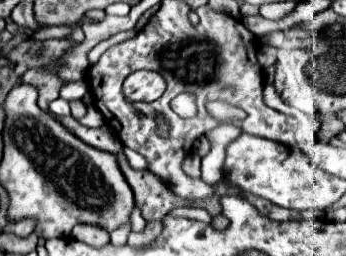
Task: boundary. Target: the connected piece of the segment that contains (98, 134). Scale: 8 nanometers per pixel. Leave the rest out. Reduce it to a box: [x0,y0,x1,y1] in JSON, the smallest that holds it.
[52,114,123,153]

